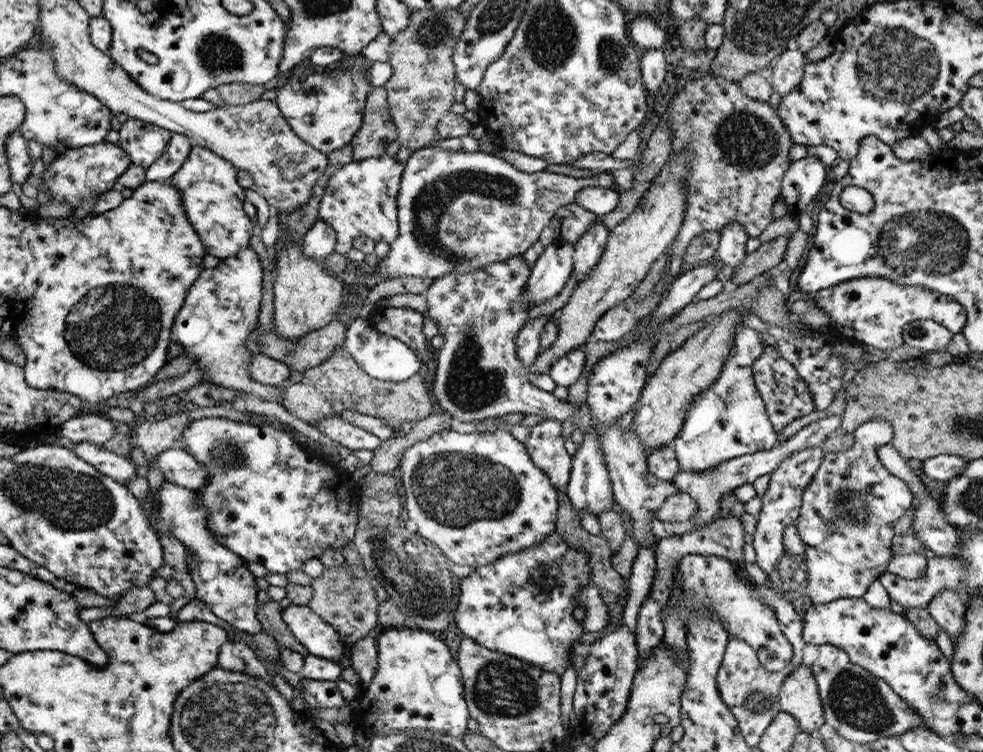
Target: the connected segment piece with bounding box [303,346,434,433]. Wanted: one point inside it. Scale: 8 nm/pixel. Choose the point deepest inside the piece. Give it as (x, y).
(340, 378)

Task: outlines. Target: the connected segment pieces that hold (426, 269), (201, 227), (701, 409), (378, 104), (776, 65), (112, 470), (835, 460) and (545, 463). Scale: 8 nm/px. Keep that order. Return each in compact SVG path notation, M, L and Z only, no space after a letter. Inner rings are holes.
M442 147L415 149L405 163L397 197L398 237L389 244L390 253L378 262L378 266L360 270L355 278L363 274L364 282L364 275L375 272L379 274L379 282L405 276L434 280L454 271L474 271L486 267L488 263L524 255L534 242L538 242L542 230L556 212L574 202L582 188L600 186L614 189L616 185L610 173L598 173L591 178L571 178L547 171L528 173L485 151L458 151Z
M196 145L193 146L185 164L182 164L181 170L170 180L181 190L189 221L201 237L207 254L219 259L229 258L244 248L249 248L252 237L259 233L256 222L250 220L250 216L244 210L245 188L238 180L238 172L240 170L225 157Z
M735 328L734 345L720 376L706 391L696 395L680 432L671 443L681 471L708 471L734 457L770 450L778 440L754 380L754 361L760 359L766 343L752 328Z
M373 87L365 104L365 118L361 130L350 144L353 148L353 160L386 154L386 146L397 140L397 128L390 115L386 89Z
M794 44L782 51L782 53L775 58L775 60L772 62L773 76L771 85L772 88L779 93L780 98L784 97L784 95L788 95L788 92L800 85L805 68L805 53L796 48Z
M78 442L72 446L72 453L82 460L89 461L94 468L101 470L106 476L114 477L117 481L128 486L132 477L138 476L134 465L128 457L118 456L116 452L105 450L102 445L92 442Z
M876 416L876 418L872 418L872 420L864 422L864 424L860 424L860 426L858 426L858 428L855 430L855 435L856 438L854 444L849 449L842 452L828 451L825 453L819 470L816 471L816 474L814 477L812 477L812 480L810 480L810 482L806 485L802 495L800 514L798 515L798 519L796 519L793 523L798 530L798 534L801 535L802 544L804 544L805 558L803 559L803 567L806 569L808 568L808 585L805 587L805 590L807 592L807 600L812 604L826 604L844 597L858 598L864 595L864 593L866 593L866 589L870 587L870 583L878 579L882 573L886 572L886 565L888 565L888 561L892 559L893 552L891 547L892 540L895 537L892 524L894 524L894 522L896 522L899 518L902 518L902 516L906 514L906 510L912 506L912 502L914 502L915 496L913 495L911 488L908 486L908 484L906 484L906 481L898 478L898 476L894 476L882 465L882 462L878 458L878 448L880 448L880 446L884 446L884 444L892 442L892 438L894 436L892 426L890 426L886 420L882 420L880 416Z
M546 419L530 428L525 448L532 462L546 473L550 482L566 492L572 456L565 450L560 421Z

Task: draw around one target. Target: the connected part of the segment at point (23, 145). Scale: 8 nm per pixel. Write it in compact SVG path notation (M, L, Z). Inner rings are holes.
M16 129L6 137L6 152L9 153L9 168L12 169L13 184L24 185L31 181L32 156L28 153L28 140Z

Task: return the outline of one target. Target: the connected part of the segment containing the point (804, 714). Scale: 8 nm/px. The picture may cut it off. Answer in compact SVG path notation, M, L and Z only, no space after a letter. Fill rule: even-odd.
M810 666L788 669L779 689L779 708L798 720L802 732L815 734L825 724L822 699Z

